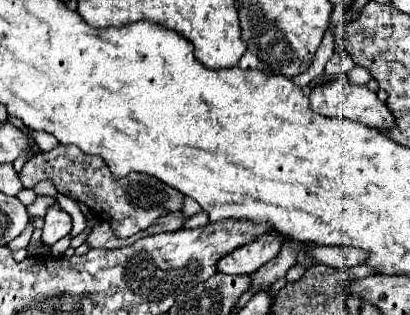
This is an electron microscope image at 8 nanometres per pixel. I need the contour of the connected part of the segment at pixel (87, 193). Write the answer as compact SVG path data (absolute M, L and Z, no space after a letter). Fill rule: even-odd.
M65 144L55 146L51 152L41 152L33 156L19 172L19 178L25 188L33 188L39 180L51 180L61 194L79 198L89 208L93 208L99 216L103 216L113 226L119 238L133 236L149 228L159 216L181 210L185 198L179 190L147 174L131 172L125 178L115 178L109 166L101 162L101 158L93 158L77 150L77 146L65 146Z

